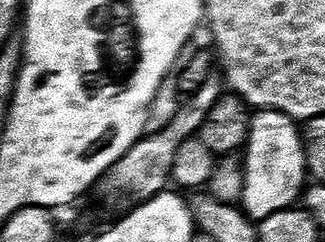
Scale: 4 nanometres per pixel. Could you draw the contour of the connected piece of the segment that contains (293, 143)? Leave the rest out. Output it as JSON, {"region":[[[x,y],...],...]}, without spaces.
{"region":[[[273,109],[257,112],[252,118],[247,153],[248,157],[243,158],[246,171],[242,202],[244,212],[259,223],[278,211],[293,208],[301,200],[309,180],[301,126]]]}

